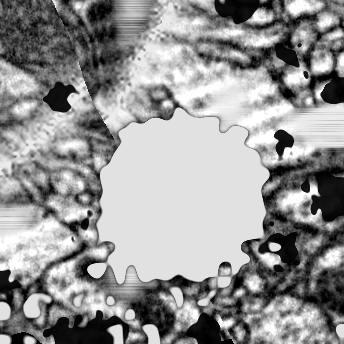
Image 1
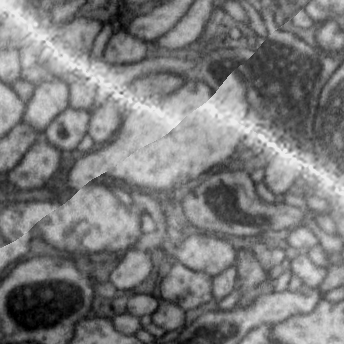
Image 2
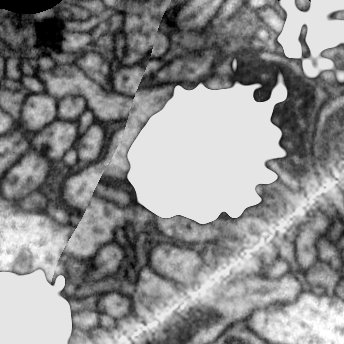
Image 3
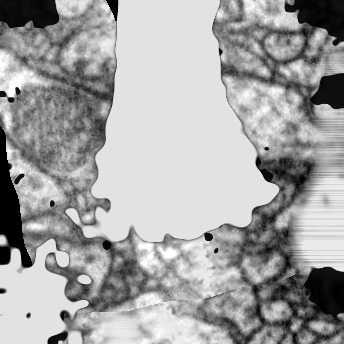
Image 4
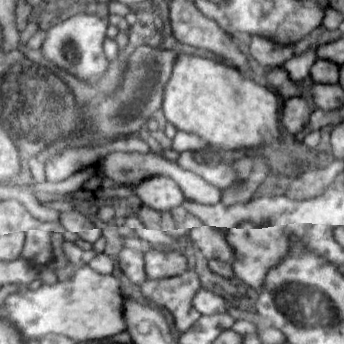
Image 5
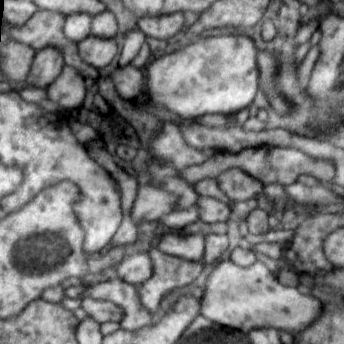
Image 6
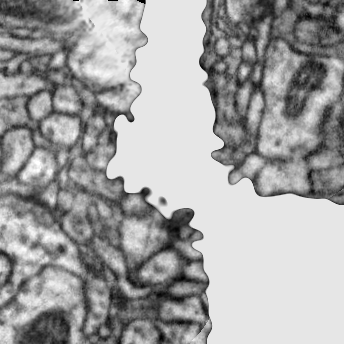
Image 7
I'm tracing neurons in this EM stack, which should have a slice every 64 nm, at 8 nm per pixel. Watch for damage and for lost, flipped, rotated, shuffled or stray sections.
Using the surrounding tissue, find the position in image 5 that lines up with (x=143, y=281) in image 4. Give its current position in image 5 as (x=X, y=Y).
(x=48, y=274)

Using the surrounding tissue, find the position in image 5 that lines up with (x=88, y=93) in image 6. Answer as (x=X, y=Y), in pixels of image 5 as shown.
(x=325, y=136)

